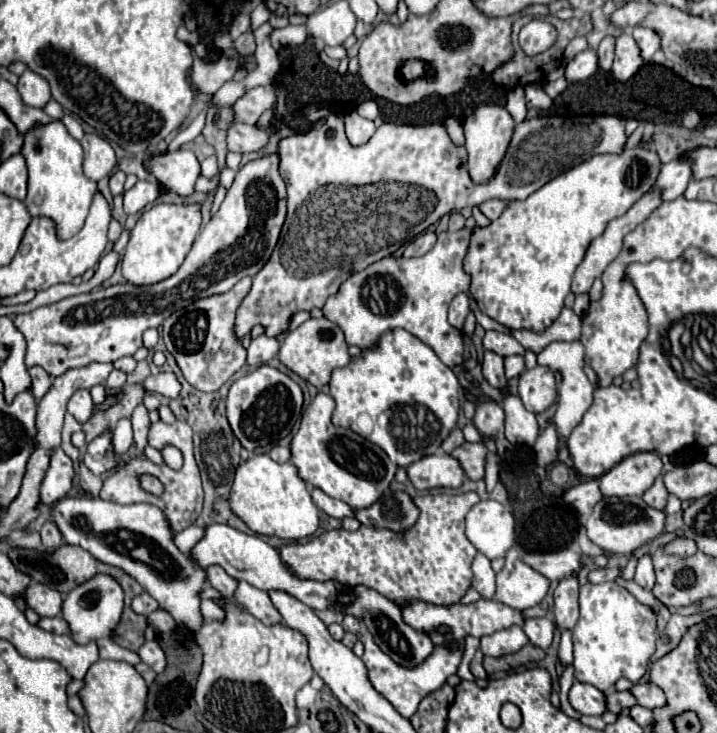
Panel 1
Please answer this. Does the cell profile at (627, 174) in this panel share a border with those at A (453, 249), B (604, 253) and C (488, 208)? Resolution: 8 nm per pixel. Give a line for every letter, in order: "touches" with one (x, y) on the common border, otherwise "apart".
A: touches (462, 264)
B: touches (601, 234)
C: touches (501, 213)

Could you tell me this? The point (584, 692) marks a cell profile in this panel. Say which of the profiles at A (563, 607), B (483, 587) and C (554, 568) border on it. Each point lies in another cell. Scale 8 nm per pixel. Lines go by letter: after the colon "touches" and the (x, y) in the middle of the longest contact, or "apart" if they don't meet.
A: apart
B: apart
C: apart

